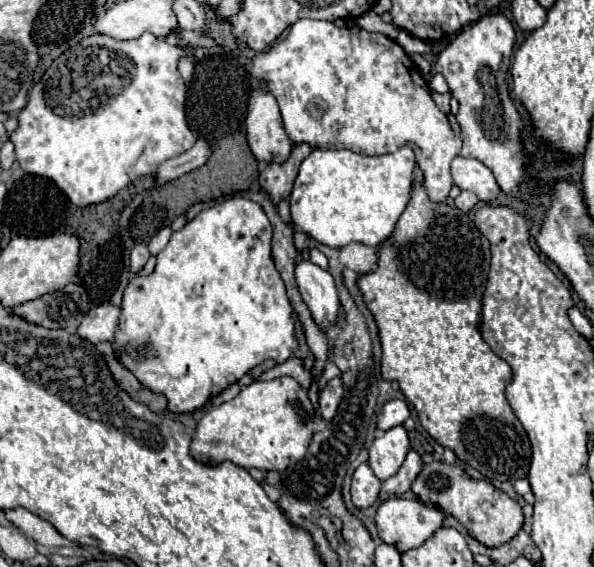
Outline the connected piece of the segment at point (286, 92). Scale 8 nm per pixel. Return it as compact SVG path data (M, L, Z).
M300 19L290 27L284 41L276 43L268 53L254 57L252 79L264 79L274 93L284 119L284 129L294 143L310 143L320 149L350 149L360 155L384 155L396 151L400 145L408 145L416 153L416 161L424 173L428 197L434 203L448 197L448 191L454 185L450 161L460 155L462 141L452 131L448 117L430 97L430 87L422 79L418 67L396 41L382 33L336 27L330 21Z

